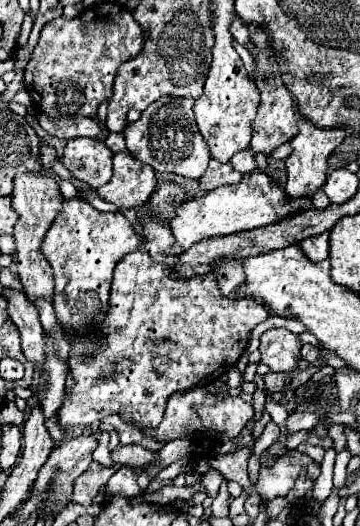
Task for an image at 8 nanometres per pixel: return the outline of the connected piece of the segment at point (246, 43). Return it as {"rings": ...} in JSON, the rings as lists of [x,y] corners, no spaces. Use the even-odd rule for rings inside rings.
{"rings":[[[235,17],[234,20],[235,21],[231,23],[231,27],[230,27],[230,31],[234,39],[238,43],[243,45],[247,50],[249,50],[252,55],[256,55],[257,50],[248,37],[250,35],[248,27],[245,26],[242,21],[237,21],[237,20],[241,20],[240,18]]]}

